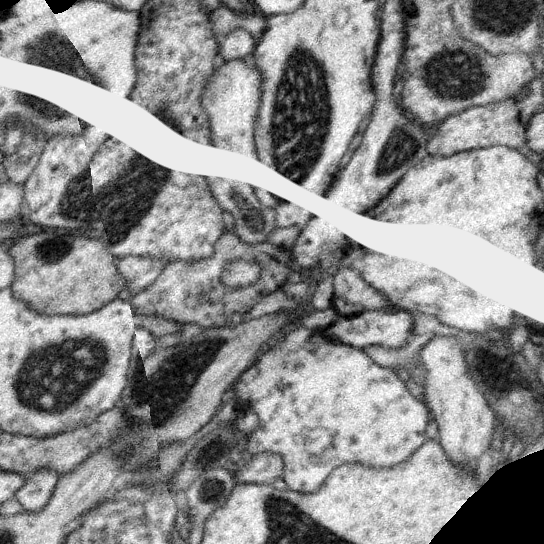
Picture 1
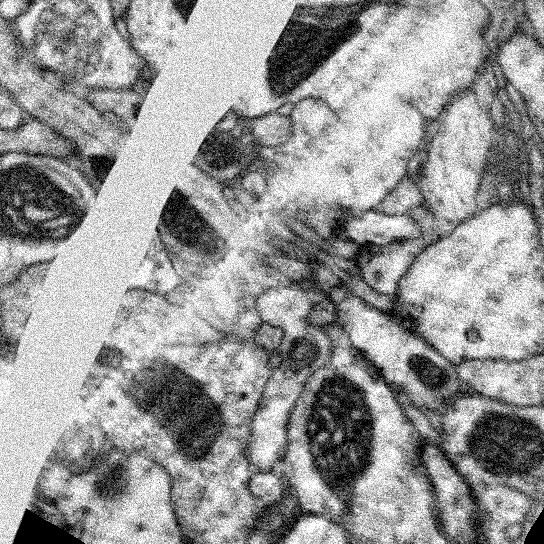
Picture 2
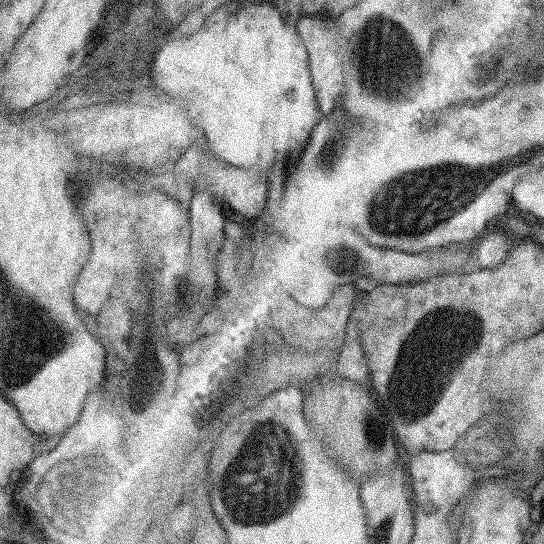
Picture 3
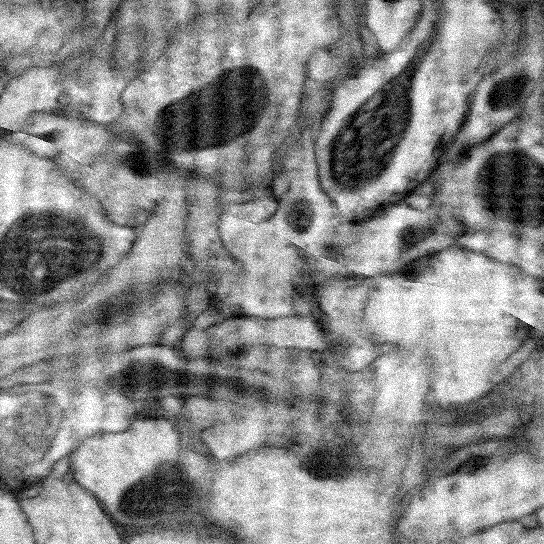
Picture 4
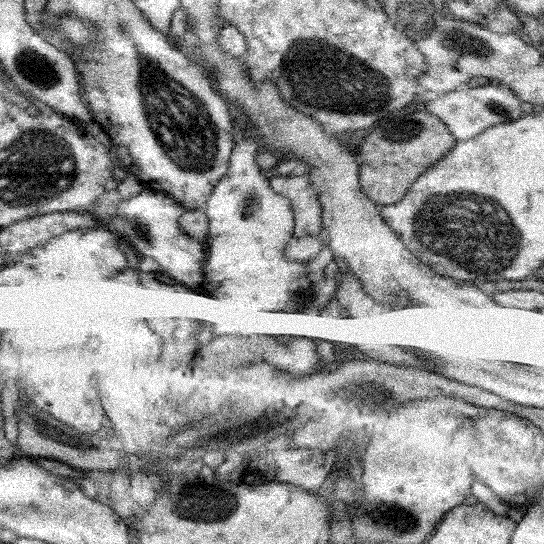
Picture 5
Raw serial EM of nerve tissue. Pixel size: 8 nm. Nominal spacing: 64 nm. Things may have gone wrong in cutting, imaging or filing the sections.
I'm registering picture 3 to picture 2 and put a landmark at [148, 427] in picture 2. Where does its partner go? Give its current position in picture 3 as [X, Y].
[455, 383]

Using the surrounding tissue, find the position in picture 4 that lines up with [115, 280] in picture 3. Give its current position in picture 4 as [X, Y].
[236, 417]

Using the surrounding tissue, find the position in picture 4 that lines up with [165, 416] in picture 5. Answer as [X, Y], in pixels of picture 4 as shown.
[373, 385]

